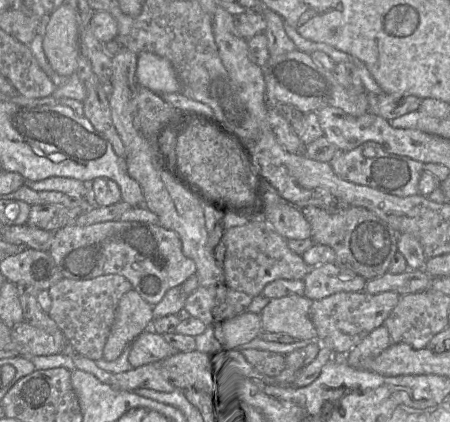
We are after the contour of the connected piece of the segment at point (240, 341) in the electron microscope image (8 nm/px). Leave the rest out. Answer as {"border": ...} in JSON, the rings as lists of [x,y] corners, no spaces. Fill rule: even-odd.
{"border":[[[253,311],[216,324],[214,330],[227,354],[243,354],[248,344],[263,332],[260,314]]]}

